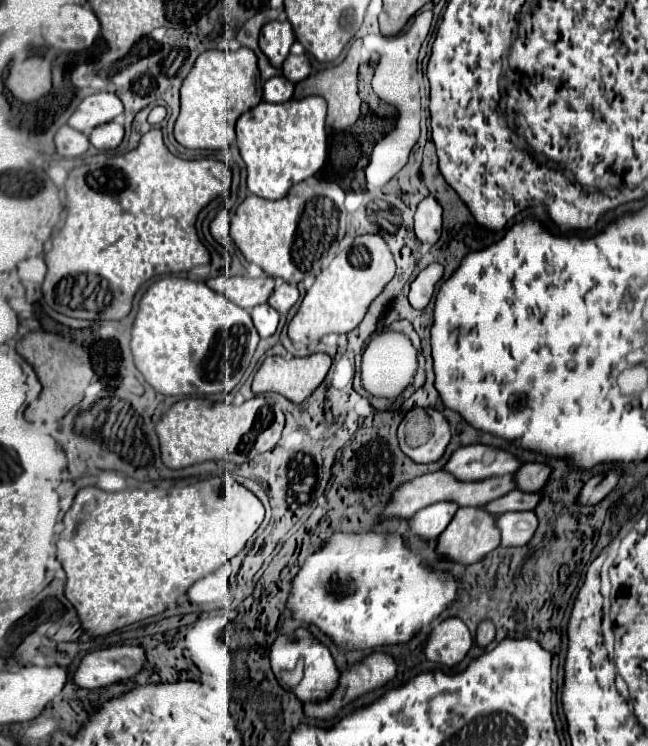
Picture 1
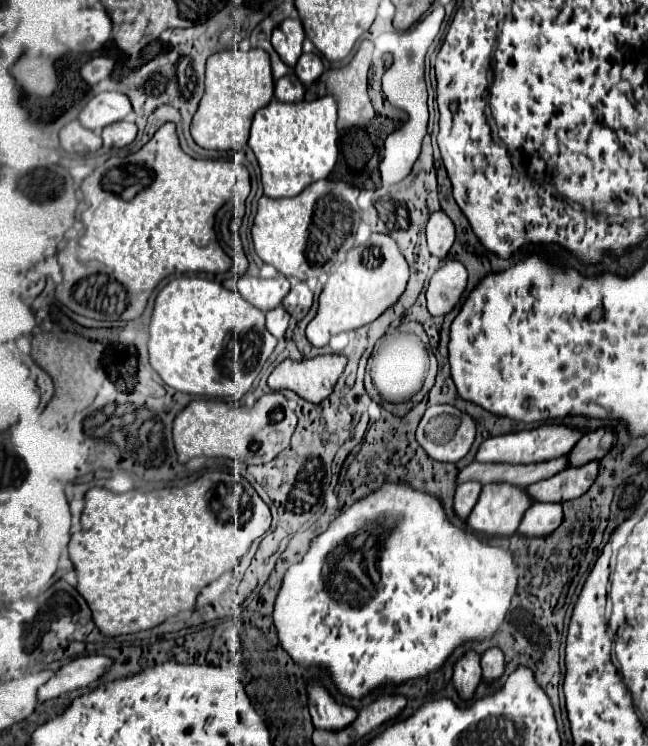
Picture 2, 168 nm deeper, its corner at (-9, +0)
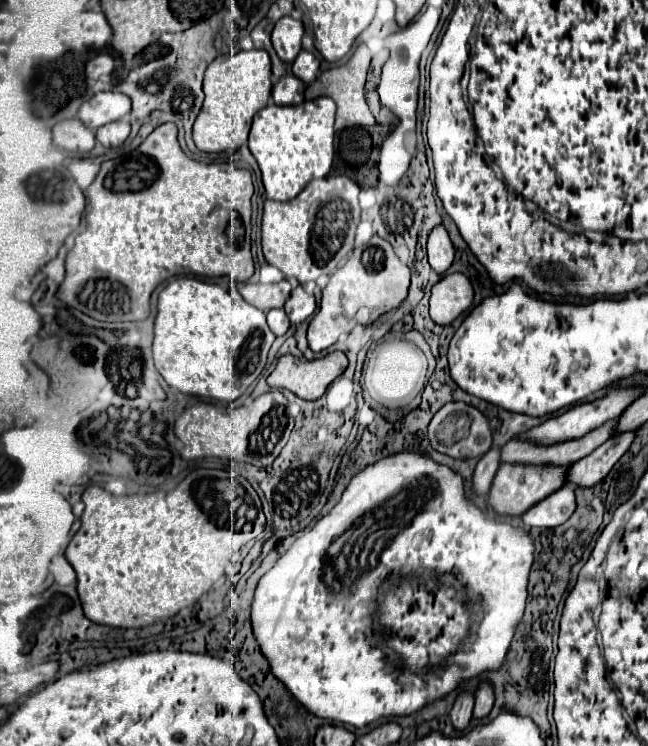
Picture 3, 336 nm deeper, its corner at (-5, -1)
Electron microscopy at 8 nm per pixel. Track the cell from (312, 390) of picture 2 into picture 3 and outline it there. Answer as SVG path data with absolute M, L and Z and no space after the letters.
M329 352L319 360L305 360L285 354L279 358L275 370L269 374L271 388L287 388L303 400L317 400L327 386L345 372L347 356L343 352Z

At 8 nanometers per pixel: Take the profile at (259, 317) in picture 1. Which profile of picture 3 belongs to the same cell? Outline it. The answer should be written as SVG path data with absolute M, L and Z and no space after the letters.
M271 310L271 312L267 312L267 324L269 324L269 328L271 328L271 332L275 336L283 336L289 330L289 326L291 326L285 310Z

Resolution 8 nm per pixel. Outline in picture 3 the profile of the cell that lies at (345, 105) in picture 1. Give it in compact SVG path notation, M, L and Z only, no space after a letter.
M359 44L347 64L325 70L315 82L311 82L307 86L307 92L305 92L307 100L319 98L319 96L329 96L329 98L335 100L335 104L337 104L337 128L335 130L375 124L375 118L373 118L373 114L371 114L371 110L369 110L367 102L365 102L365 92L363 92L365 78L367 78L367 72L369 72L369 64L371 64L371 52L369 52L369 48L365 44Z

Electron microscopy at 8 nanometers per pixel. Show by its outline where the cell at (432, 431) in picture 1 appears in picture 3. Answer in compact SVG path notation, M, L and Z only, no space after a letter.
M449 402L433 416L429 424L429 440L437 452L447 454L451 458L477 458L491 448L493 436L489 422L481 410L465 402Z

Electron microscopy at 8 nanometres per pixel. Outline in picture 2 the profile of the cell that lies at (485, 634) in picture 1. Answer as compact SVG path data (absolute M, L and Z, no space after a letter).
M491 647L483 653L481 657L481 669L483 669L483 679L493 681L503 675L503 651L499 647Z

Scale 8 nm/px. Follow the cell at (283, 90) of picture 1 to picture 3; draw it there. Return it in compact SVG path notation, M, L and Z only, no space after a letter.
M287 74L287 76L279 78L273 86L273 102L279 106L297 106L297 104L305 102L303 92L305 92L305 84L297 76Z

